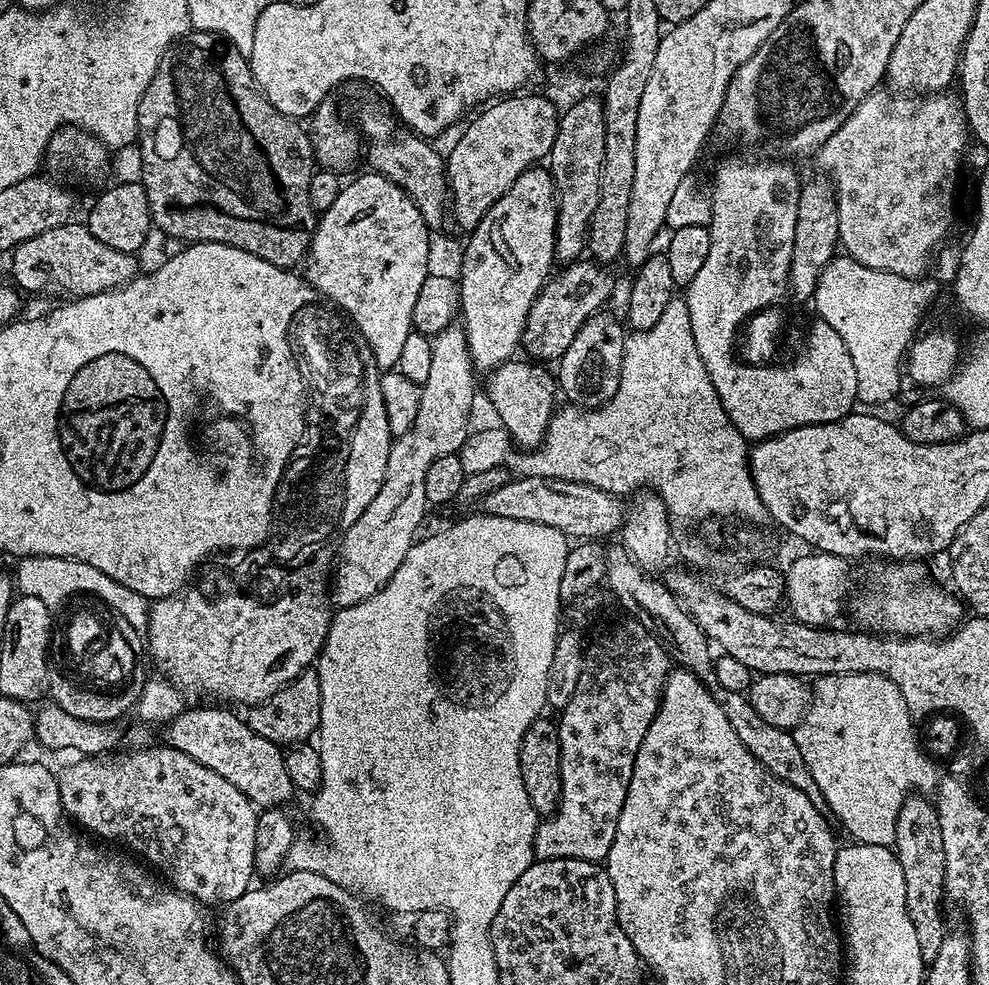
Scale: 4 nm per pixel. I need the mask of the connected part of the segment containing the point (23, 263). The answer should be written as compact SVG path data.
M69 222L54 230L45 230L34 238L22 242L12 249L12 276L15 287L28 292L40 292L43 288L65 288L73 297L93 296L121 288L128 281L136 279L137 257L130 252L113 250L98 242L94 234L83 223Z

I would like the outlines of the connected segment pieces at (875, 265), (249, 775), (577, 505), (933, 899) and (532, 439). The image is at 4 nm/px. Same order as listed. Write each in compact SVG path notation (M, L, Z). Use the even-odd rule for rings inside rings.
M877 90L871 92L862 103L853 110L850 118L830 134L828 141L821 146L818 153L820 164L825 168L827 179L830 181L836 197L836 210L838 212L839 247L852 259L862 266L870 266L870 270L882 270L890 274L898 274L902 278L915 280L923 277L924 272L932 264L932 255L940 248L940 243L948 236L952 228L952 215L956 212L956 183L960 180L960 163L964 160L964 151L970 144L968 119L964 116L964 105L949 94L928 94L923 98L897 98L891 91Z
M187 707L167 721L163 729L167 747L182 750L182 754L190 754L194 762L206 766L206 770L222 774L226 782L238 786L238 790L261 809L287 805L287 800L294 796L294 789L290 774L286 774L281 745L262 738L262 734L254 734L247 719L243 715L235 716L231 707L212 707L216 708Z
M546 477L514 478L506 482L506 486L490 490L490 494L481 498L478 508L485 516L514 518L518 522L538 522L580 542L596 542L604 538L600 536L619 533L626 511L625 505L609 492L586 486L582 482Z
M924 794L905 795L902 806L898 810L896 823L896 842L894 851L898 858L898 866L902 866L902 878L906 878L906 910L910 914L910 922L914 922L914 935L918 937L918 946L922 950L925 965L934 962L938 954L938 946L948 937L950 925L944 921L944 908L940 903L945 903L944 879L946 878L946 850L942 850L942 826L938 826L936 805Z
M514 358L498 367L487 377L486 392L500 418L499 423L521 449L532 450L544 440L549 418L556 409L554 396L558 394L555 377L539 363L520 362Z

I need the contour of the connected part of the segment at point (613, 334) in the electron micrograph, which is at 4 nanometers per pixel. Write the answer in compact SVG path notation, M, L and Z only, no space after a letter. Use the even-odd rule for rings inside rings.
M601 310L584 323L582 330L578 330L578 335L574 337L574 342L570 342L570 350L562 354L558 361L560 374L558 372L558 388L568 400L569 405L585 410L602 408L611 402L614 394L618 390L618 382L622 374L622 362L624 361L624 350L626 347L626 328L612 316L607 316L607 311Z

